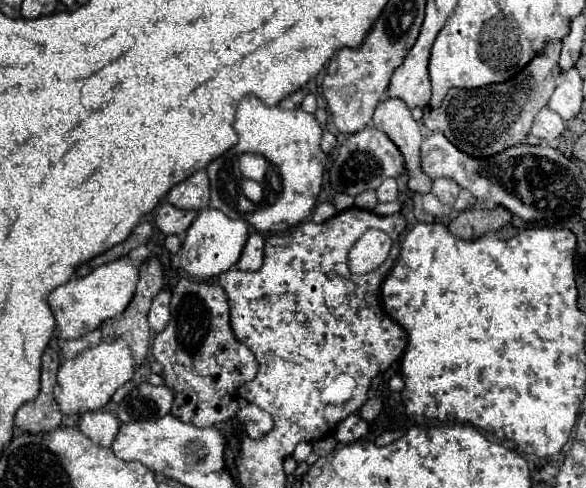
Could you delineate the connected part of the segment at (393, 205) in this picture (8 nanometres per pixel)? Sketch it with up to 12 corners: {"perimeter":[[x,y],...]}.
{"perimeter":[[379,202],[373,212],[379,216],[399,212],[399,202]]}

